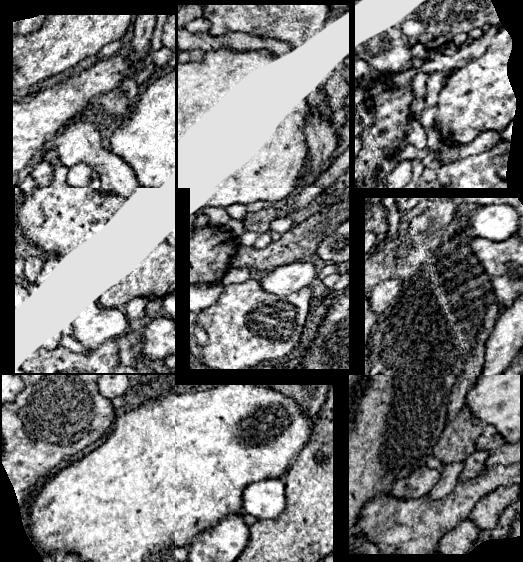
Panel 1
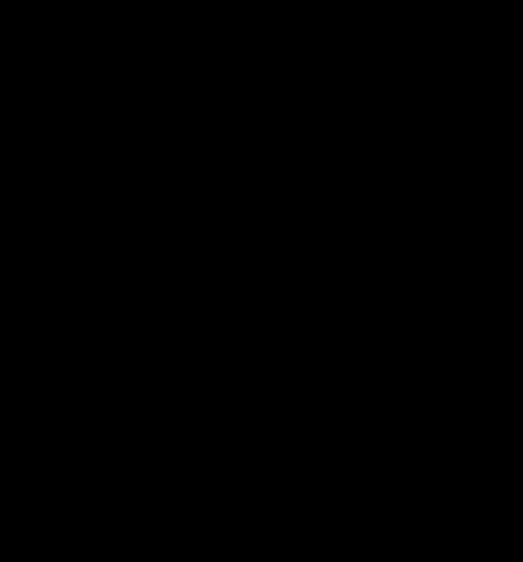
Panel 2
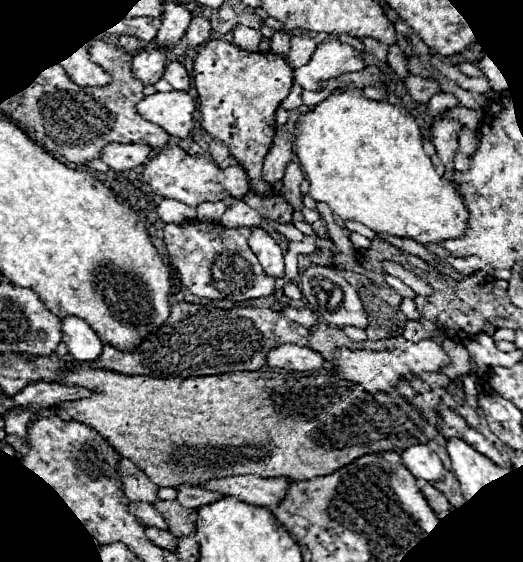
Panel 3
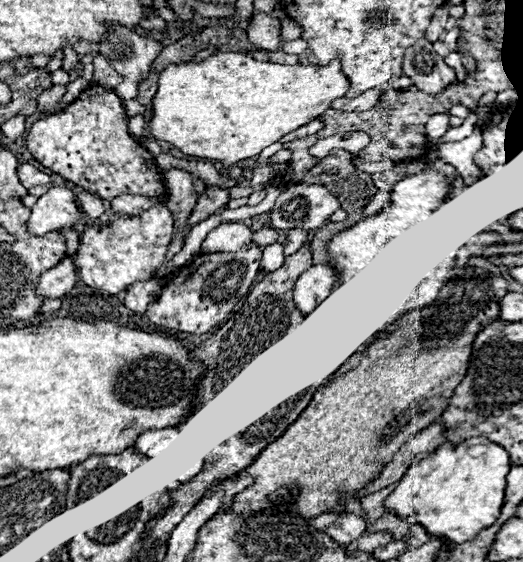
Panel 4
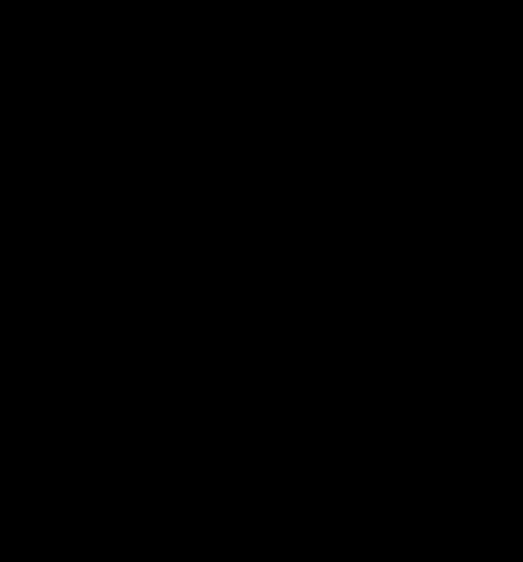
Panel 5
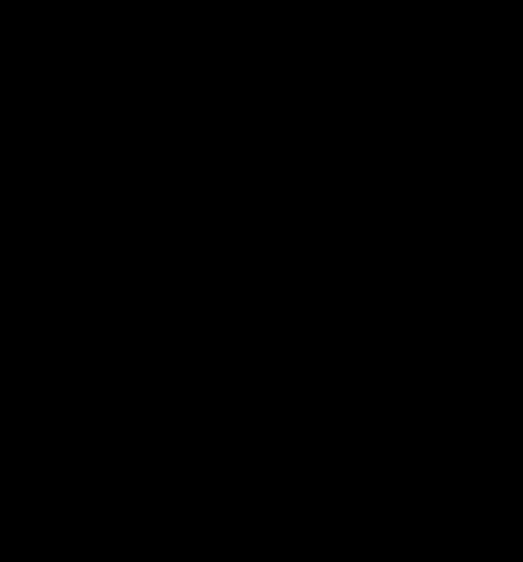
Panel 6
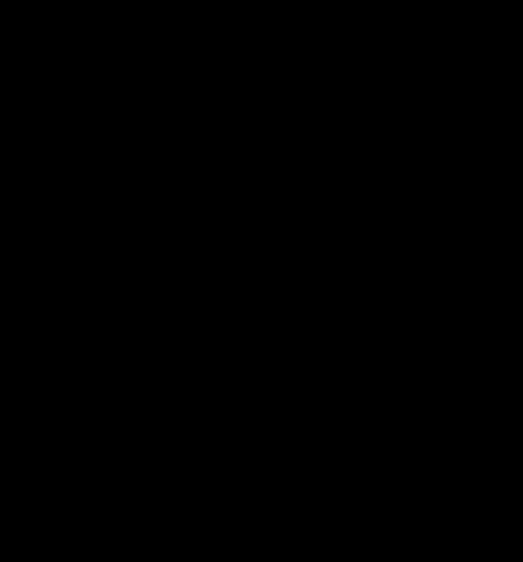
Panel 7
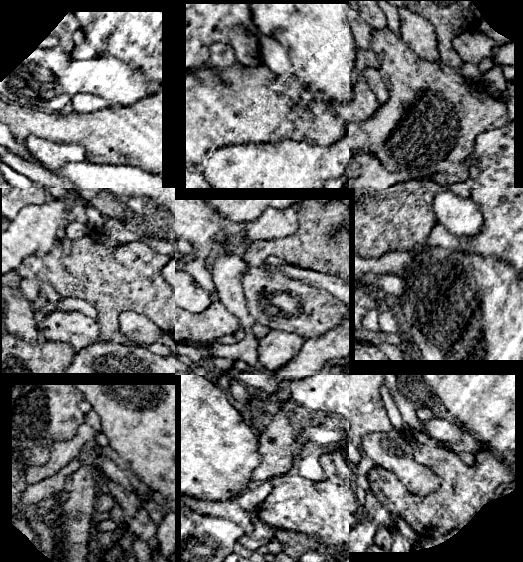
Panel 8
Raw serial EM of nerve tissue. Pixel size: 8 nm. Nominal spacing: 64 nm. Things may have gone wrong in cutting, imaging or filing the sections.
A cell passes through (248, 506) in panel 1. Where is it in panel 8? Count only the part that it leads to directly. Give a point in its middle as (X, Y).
(462, 216)

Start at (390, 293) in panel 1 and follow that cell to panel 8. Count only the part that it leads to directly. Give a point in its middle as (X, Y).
(271, 222)

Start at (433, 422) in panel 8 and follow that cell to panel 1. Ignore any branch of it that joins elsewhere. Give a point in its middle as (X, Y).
(113, 384)

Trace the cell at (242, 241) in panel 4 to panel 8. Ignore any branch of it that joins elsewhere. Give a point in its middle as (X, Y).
(276, 348)

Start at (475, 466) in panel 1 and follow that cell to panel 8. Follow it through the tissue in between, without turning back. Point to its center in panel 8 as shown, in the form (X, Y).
(373, 13)

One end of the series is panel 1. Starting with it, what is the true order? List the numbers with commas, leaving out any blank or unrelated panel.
1, 3, 4, 8

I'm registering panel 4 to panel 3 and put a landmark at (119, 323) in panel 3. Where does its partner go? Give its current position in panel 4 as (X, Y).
(182, 405)

